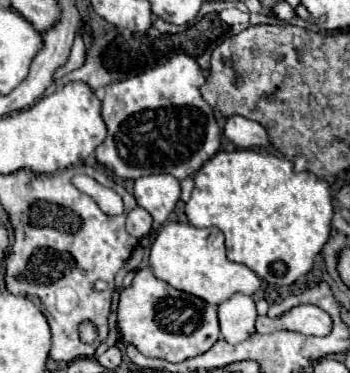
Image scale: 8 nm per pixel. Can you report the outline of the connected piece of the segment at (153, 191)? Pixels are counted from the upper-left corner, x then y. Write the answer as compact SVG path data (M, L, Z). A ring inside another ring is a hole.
M161 173L161 175L147 175L139 177L135 181L133 195L139 203L139 207L147 209L153 217L153 229L163 225L163 221L171 215L175 209L179 197L181 197L181 185L175 177Z

